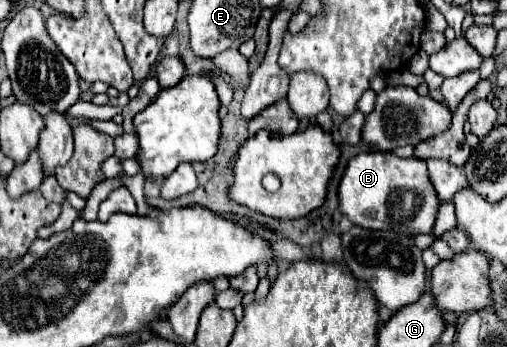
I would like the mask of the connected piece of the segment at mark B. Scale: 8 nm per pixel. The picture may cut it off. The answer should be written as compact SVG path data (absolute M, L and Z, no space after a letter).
M360 153L350 159L340 185L338 185L338 209L354 225L372 231L394 231L394 235L418 235L430 233L438 213L440 201L428 179L426 163L410 157L400 159L392 153Z

